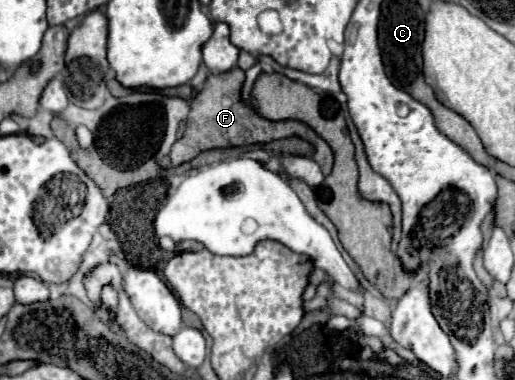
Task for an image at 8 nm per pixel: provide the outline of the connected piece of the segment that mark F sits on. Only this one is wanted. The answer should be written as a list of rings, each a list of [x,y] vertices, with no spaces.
[[[233,68],[223,74],[211,74],[205,82],[203,92],[191,102],[191,114],[187,122],[187,130],[181,140],[177,140],[171,148],[171,162],[179,166],[183,162],[193,160],[199,152],[213,148],[231,148],[231,146],[249,146],[249,144],[265,144],[271,140],[281,140],[289,136],[299,136],[315,146],[315,162],[321,166],[321,172],[327,176],[333,166],[333,152],[325,140],[321,140],[309,126],[295,120],[271,122],[261,118],[241,100],[241,84],[245,80],[245,72],[241,68]]]

